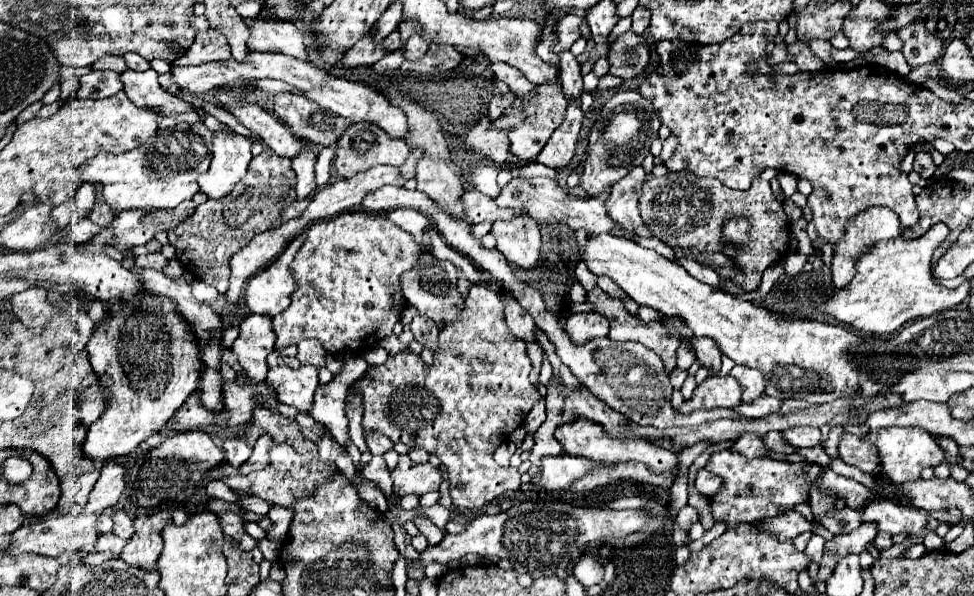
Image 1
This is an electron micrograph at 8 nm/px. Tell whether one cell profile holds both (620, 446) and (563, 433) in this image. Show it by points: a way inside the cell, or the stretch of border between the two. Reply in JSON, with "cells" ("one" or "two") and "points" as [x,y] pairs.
{"cells":"one","points":[[580,449]]}

